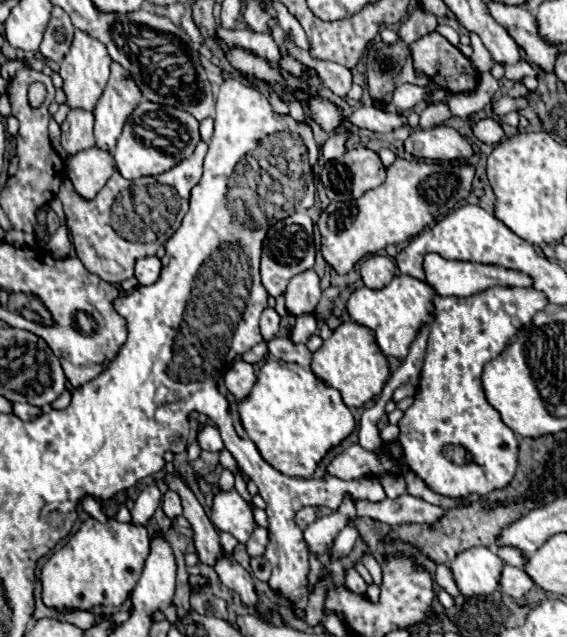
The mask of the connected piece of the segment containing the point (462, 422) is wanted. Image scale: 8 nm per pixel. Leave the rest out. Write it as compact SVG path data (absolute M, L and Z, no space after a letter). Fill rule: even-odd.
M492 287L472 297L434 297L436 319L430 325L428 335L428 349L426 359L418 383L418 391L414 403L406 409L404 417L400 419L400 445L404 451L404 465L414 471L432 491L444 497L466 497L470 493L486 495L494 489L502 489L512 481L516 463L518 463L518 437L516 433L500 419L500 413L488 403L480 375L484 365L498 357L512 335L528 325L532 317L548 305L548 297L536 289L516 289L516 287ZM448 443L464 445L470 453L474 463L468 465L454 465L442 455L442 447Z

